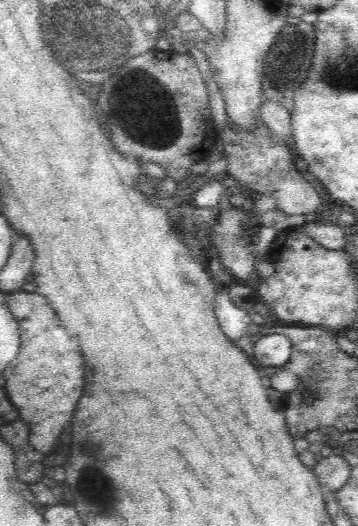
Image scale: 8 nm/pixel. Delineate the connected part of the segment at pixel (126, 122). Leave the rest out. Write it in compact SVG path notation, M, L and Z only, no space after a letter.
M154 48L133 56L118 72L110 74L110 78L102 82L96 106L104 114L104 126L110 130L110 140L116 150L130 158L138 158L141 164L156 162L165 169L166 177L173 178L178 184L188 181L192 166L209 158L211 146L218 138L209 108L206 77L207 72L197 66L189 52L180 54L173 48L167 51Z

